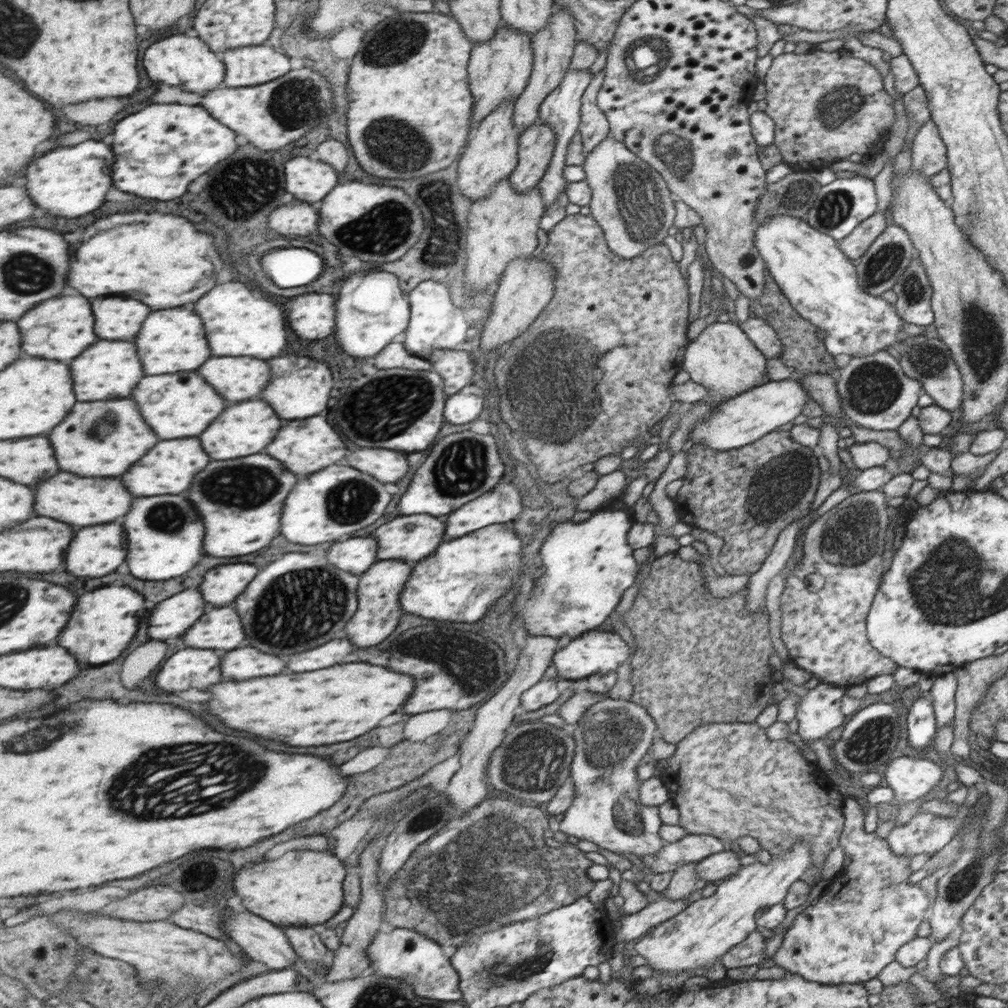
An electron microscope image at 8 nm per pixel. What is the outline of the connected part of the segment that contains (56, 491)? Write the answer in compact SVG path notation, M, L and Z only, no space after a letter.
M61 472L39 486L37 512L41 516L57 518L75 526L95 526L115 522L117 518L127 516L133 500L135 496L125 488L125 482L119 478L83 478L71 472Z

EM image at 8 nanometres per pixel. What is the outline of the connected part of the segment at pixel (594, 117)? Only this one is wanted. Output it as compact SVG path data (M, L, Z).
M605 71L597 72L582 101L582 122L580 134L584 142L586 156L611 134L610 123L605 111L600 107L598 95L605 81Z

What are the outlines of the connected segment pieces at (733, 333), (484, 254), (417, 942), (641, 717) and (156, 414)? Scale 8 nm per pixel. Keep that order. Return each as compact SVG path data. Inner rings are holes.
M709 320L697 338L689 342L682 367L691 381L707 389L708 396L711 396L713 404L717 405L761 385L765 358L737 325L732 325L730 321L719 323Z
M510 179L499 181L487 198L472 204L469 218L469 238L467 238L467 288L473 294L485 288L491 289L491 282L498 282L504 276L508 264L516 258L529 257L539 246L539 230L546 212L546 204L538 186L531 192L517 194Z
M385 927L368 948L374 971L380 975L395 977L411 984L415 992L425 998L447 1002L462 1002L464 994L460 987L460 974L453 966L451 957L437 941L418 930Z
M629 701L629 716L627 712L603 710L603 712L597 712L595 718L589 720L585 726L577 724L572 731L576 738L576 756L572 762L570 778L574 780L576 795L573 804L564 813L559 830L565 833L569 840L589 840L600 848L612 852L635 854L637 857L657 854L667 843L657 835L657 830L662 823L657 816L657 807L640 803L641 781L637 780L637 766L645 764L641 762L641 758L651 757L654 748L659 745L655 742L659 734L655 718L645 710L645 706ZM607 764L617 768L615 790L612 784L603 780L603 770L595 768L595 766L607 766Z
M197 372L145 376L133 398L139 402L145 418L149 418L149 426L161 434L161 440L201 436L227 408L225 398Z

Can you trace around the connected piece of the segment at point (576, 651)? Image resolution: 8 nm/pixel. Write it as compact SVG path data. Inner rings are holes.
M597 629L581 634L559 649L554 656L554 664L558 670L558 678L564 680L579 680L593 674L606 675L616 672L617 668L629 660L629 646L615 632L604 632Z

